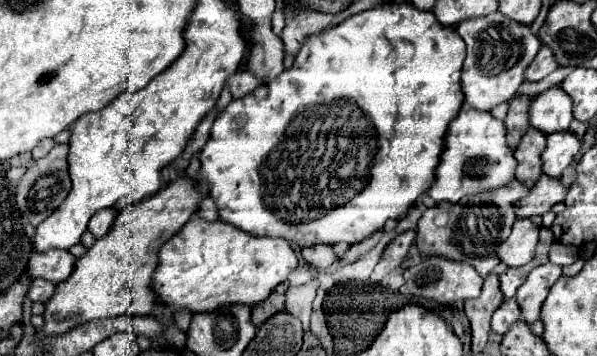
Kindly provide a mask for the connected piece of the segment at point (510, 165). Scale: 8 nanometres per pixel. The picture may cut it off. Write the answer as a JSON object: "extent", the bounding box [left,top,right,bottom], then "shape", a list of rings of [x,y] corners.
{"extent":[428,107,516,203],"shape":[[[464,107],[458,117],[450,123],[444,153],[440,157],[440,165],[436,167],[436,179],[428,189],[428,195],[440,203],[450,201],[458,203],[464,195],[476,195],[494,191],[514,179],[516,167],[514,151],[506,143],[506,125],[504,121],[492,117],[486,111],[478,111],[474,107]]]}

